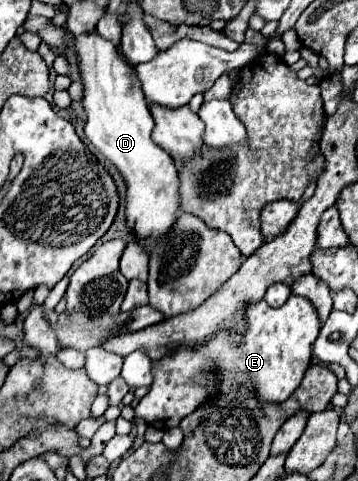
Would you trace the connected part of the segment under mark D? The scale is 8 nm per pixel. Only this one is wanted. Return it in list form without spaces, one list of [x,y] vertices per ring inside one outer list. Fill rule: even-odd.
[[[91,31],[73,37],[71,47],[77,53],[83,85],[81,103],[87,113],[85,137],[123,175],[127,183],[127,223],[129,227],[133,225],[133,233],[149,251],[151,243],[169,231],[169,227],[173,227],[173,219],[179,215],[177,167],[171,155],[151,139],[153,117],[147,99],[135,77],[135,67],[121,57],[117,45],[103,39],[97,31]]]

